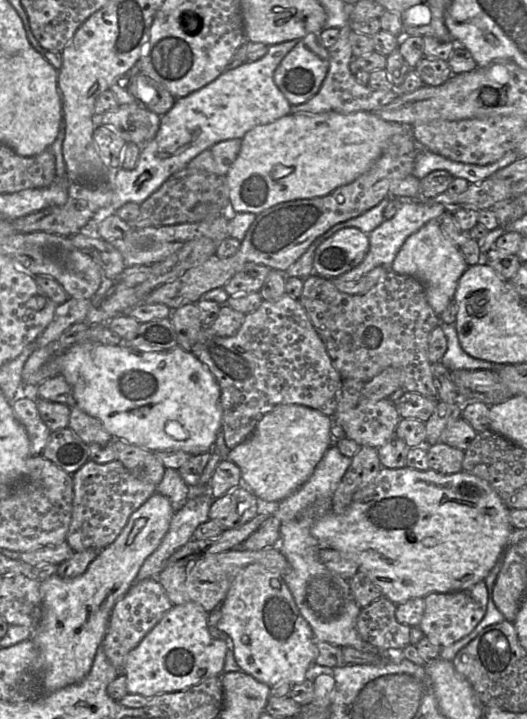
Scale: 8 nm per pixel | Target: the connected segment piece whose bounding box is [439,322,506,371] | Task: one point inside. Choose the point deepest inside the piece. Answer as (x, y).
(455, 358)

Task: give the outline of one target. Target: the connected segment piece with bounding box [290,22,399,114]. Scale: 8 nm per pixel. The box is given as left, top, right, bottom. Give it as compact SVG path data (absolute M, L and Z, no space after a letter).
M351 22L340 29L337 41L329 51L329 70L318 93L303 104L292 105L291 113L319 114L334 111L342 114L351 114L359 111L373 112L390 104L398 95L397 89L392 91L376 91L357 82L355 75L350 70L350 64L354 59L350 35Z

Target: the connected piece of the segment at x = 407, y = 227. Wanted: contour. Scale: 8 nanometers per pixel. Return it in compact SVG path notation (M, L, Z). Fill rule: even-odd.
M420 200L403 202L391 219L384 220L381 225L368 234L369 250L364 260L357 267L337 278L344 281L357 280L378 266L383 266L391 270L391 265L406 239L422 228L427 222L441 218L445 212L446 209L441 204L428 205Z

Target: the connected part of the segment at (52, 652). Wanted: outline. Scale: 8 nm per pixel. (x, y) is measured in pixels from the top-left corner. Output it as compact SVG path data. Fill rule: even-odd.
M156 491L131 514L120 535L100 550L83 574L72 579L53 574L40 581L43 614L30 639L40 655L44 695L77 683L89 673L115 604L134 584L144 561L161 543L174 514L170 500Z

